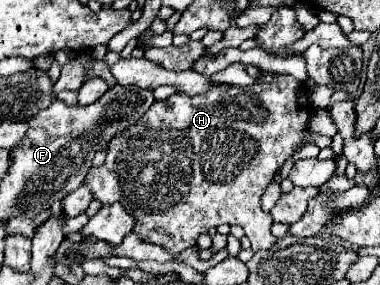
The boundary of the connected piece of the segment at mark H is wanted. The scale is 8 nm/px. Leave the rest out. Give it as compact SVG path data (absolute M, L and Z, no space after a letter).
M276 75L270 83L258 77L254 85L246 87L222 83L218 89L210 89L210 93L200 93L198 97L172 95L164 101L154 101L136 125L130 125L130 129L124 129L110 141L106 161L100 169L88 171L84 185L90 187L92 197L102 205L122 203L136 219L134 233L174 255L186 247L194 247L198 235L222 223L244 227L252 251L268 249L276 237L270 233L272 217L260 207L266 185L302 145L316 143L324 149L332 143L330 137L308 131L308 111L304 85L290 75Z

